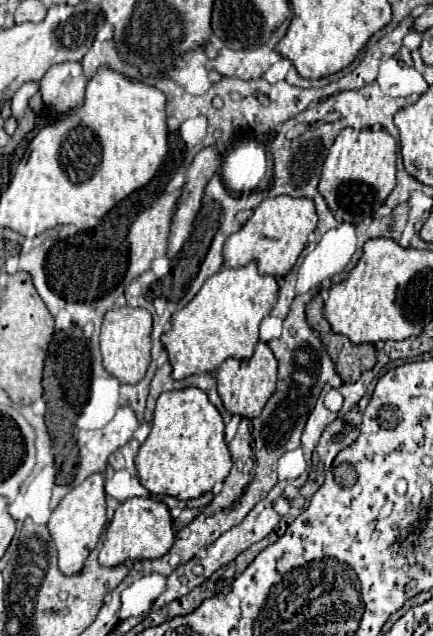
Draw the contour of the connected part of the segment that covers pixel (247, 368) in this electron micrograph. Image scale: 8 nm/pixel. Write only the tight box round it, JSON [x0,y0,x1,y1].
[217,343,277,419]

